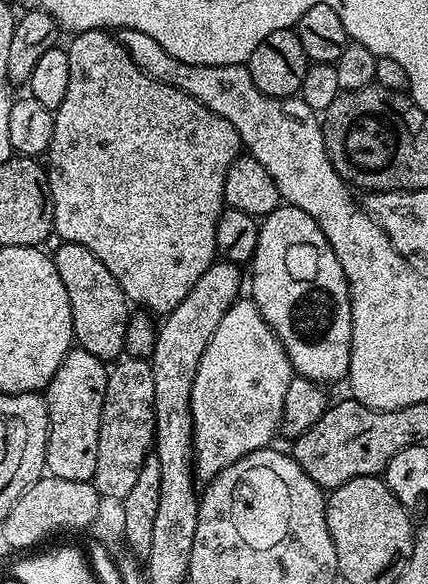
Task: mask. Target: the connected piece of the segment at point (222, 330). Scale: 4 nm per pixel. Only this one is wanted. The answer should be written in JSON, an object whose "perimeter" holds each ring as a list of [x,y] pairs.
{"perimeter":[[[240,297],[231,305],[229,312],[221,316],[221,324],[217,332],[213,332],[193,380],[191,425],[195,427],[196,459],[215,458],[223,453],[224,463],[236,462],[254,450],[270,447],[271,437],[275,433],[278,435],[281,430],[285,388],[289,388],[292,377],[291,361],[279,337],[269,328],[250,297]]]}

